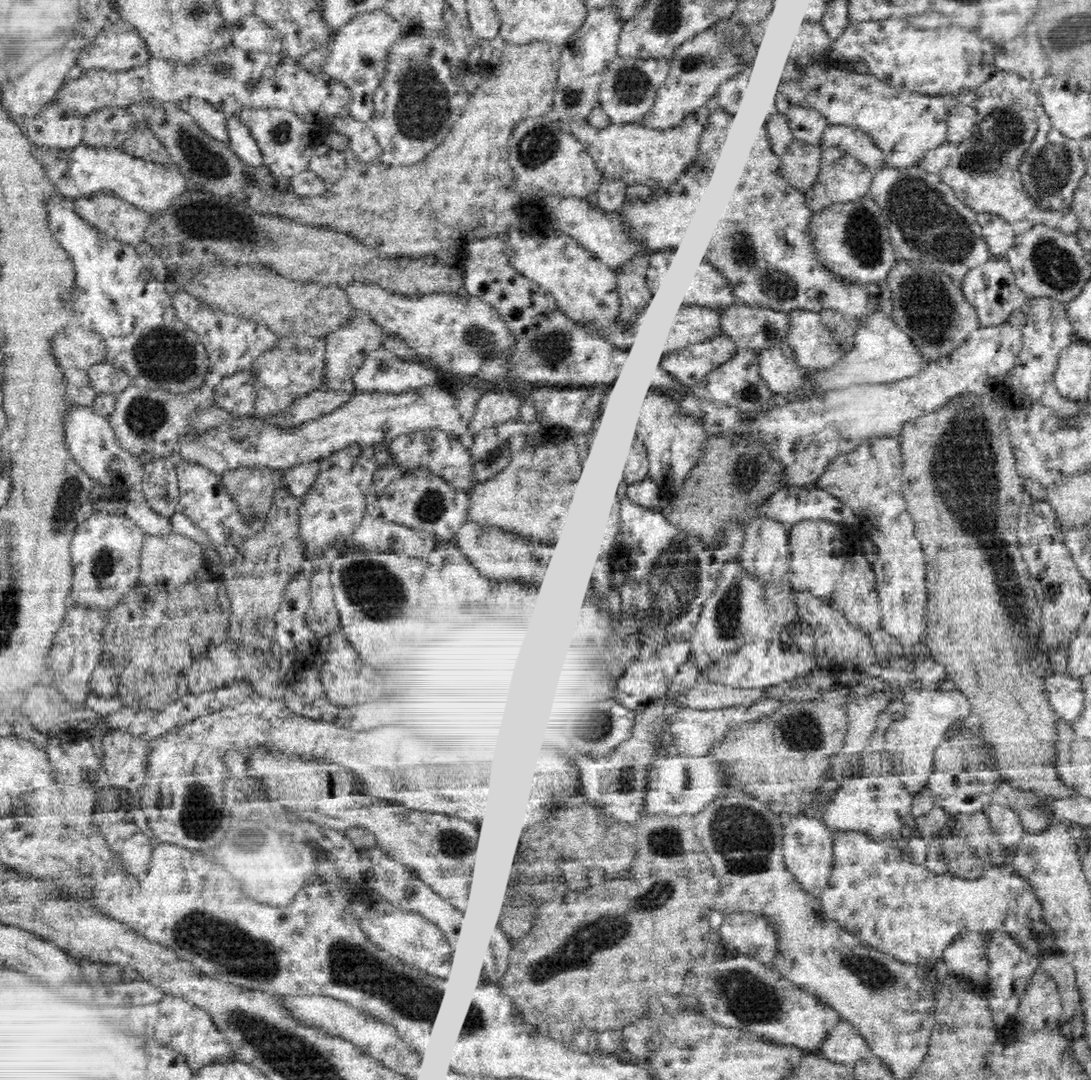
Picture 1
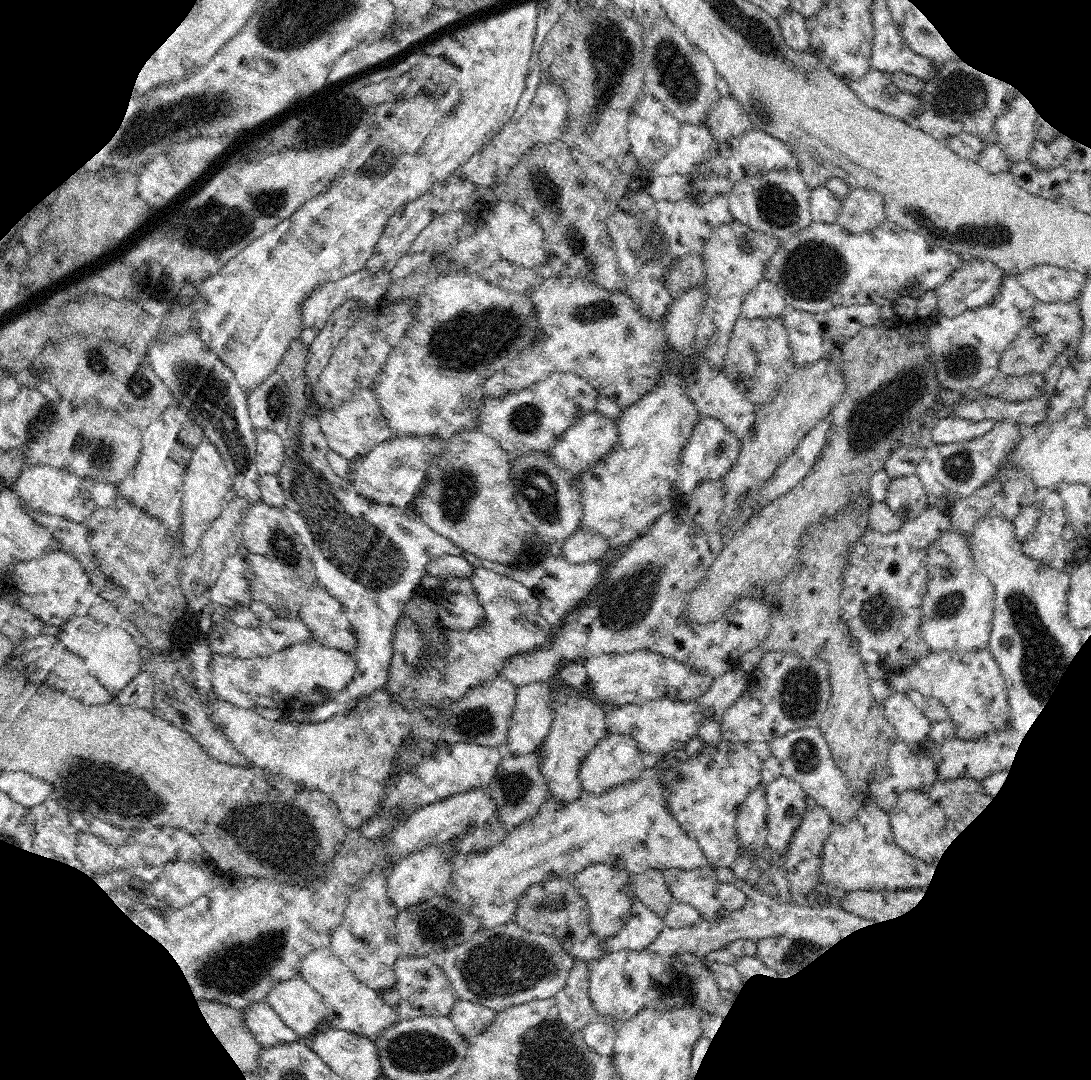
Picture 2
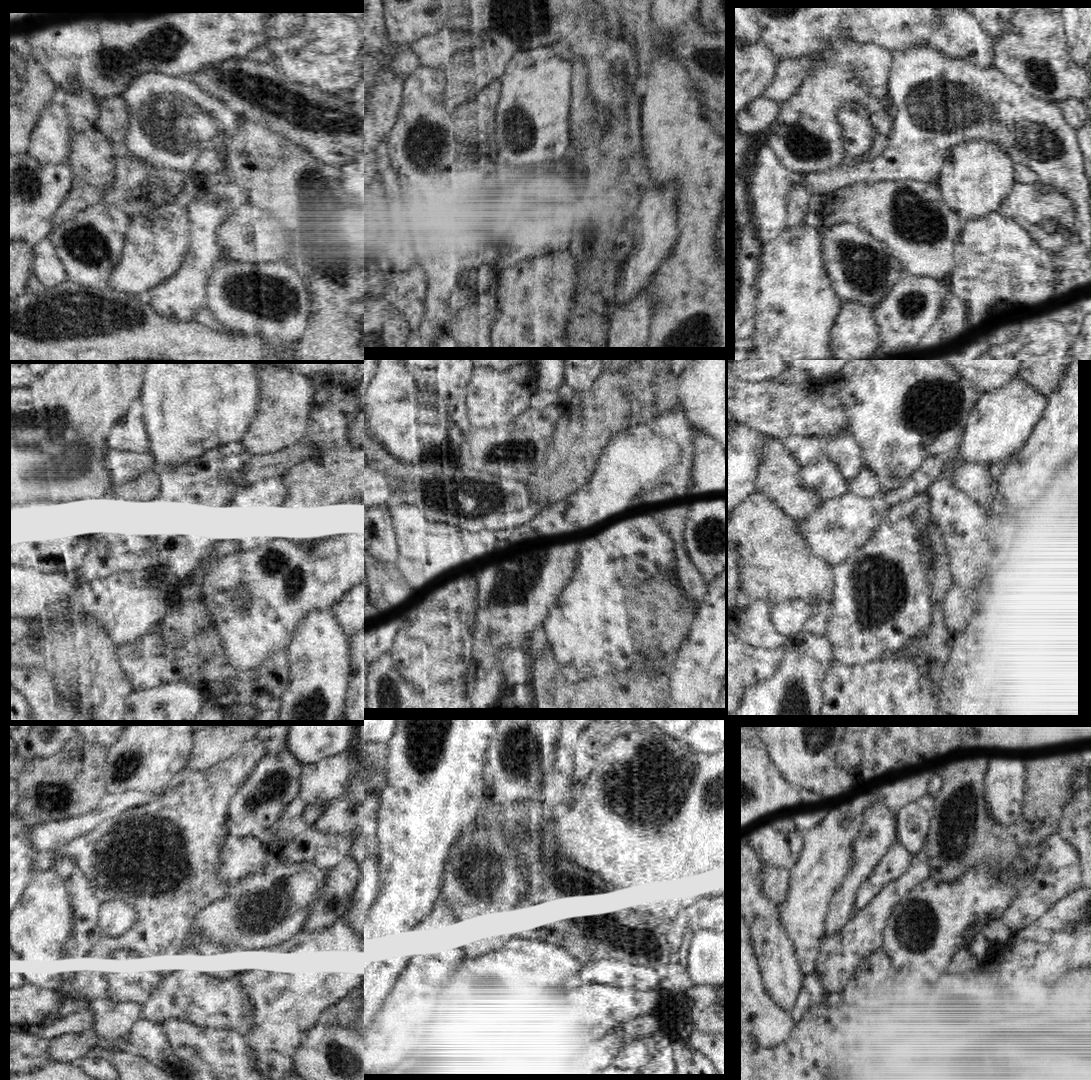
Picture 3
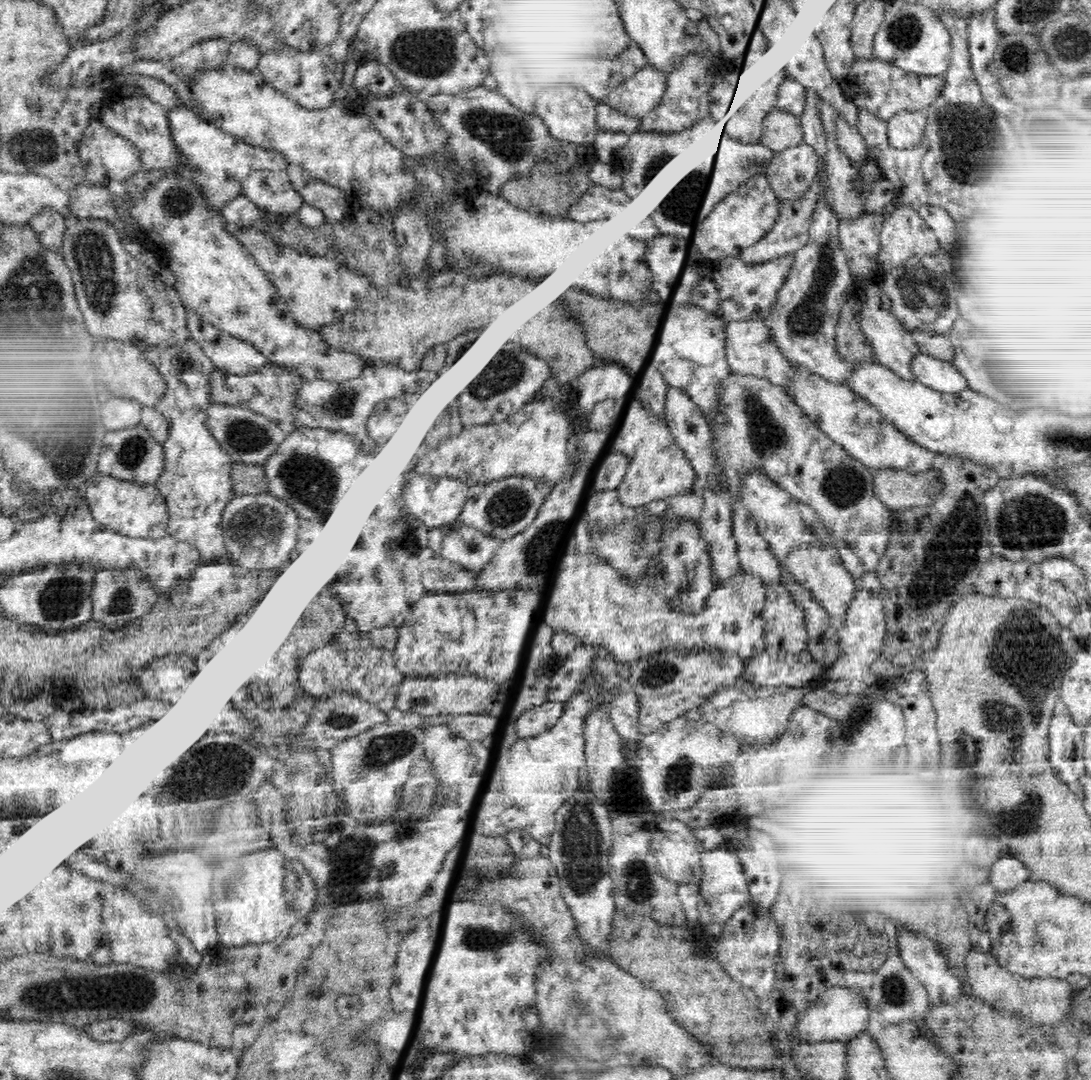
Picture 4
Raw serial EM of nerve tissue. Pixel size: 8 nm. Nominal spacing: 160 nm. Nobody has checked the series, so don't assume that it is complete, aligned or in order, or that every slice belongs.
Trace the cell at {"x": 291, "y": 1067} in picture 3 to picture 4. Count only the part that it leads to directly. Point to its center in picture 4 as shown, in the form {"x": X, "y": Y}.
{"x": 860, "y": 241}

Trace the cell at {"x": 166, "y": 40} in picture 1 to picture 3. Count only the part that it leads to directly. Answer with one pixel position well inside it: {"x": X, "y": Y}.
{"x": 827, "y": 854}

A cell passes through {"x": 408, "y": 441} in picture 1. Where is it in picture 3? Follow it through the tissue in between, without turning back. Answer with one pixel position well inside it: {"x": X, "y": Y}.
{"x": 855, "y": 332}

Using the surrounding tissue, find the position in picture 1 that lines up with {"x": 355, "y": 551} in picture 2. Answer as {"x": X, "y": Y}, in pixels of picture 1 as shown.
{"x": 673, "y": 575}

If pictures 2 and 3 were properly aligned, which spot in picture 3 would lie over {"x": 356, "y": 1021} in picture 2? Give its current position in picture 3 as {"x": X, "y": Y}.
{"x": 335, "y": 761}

